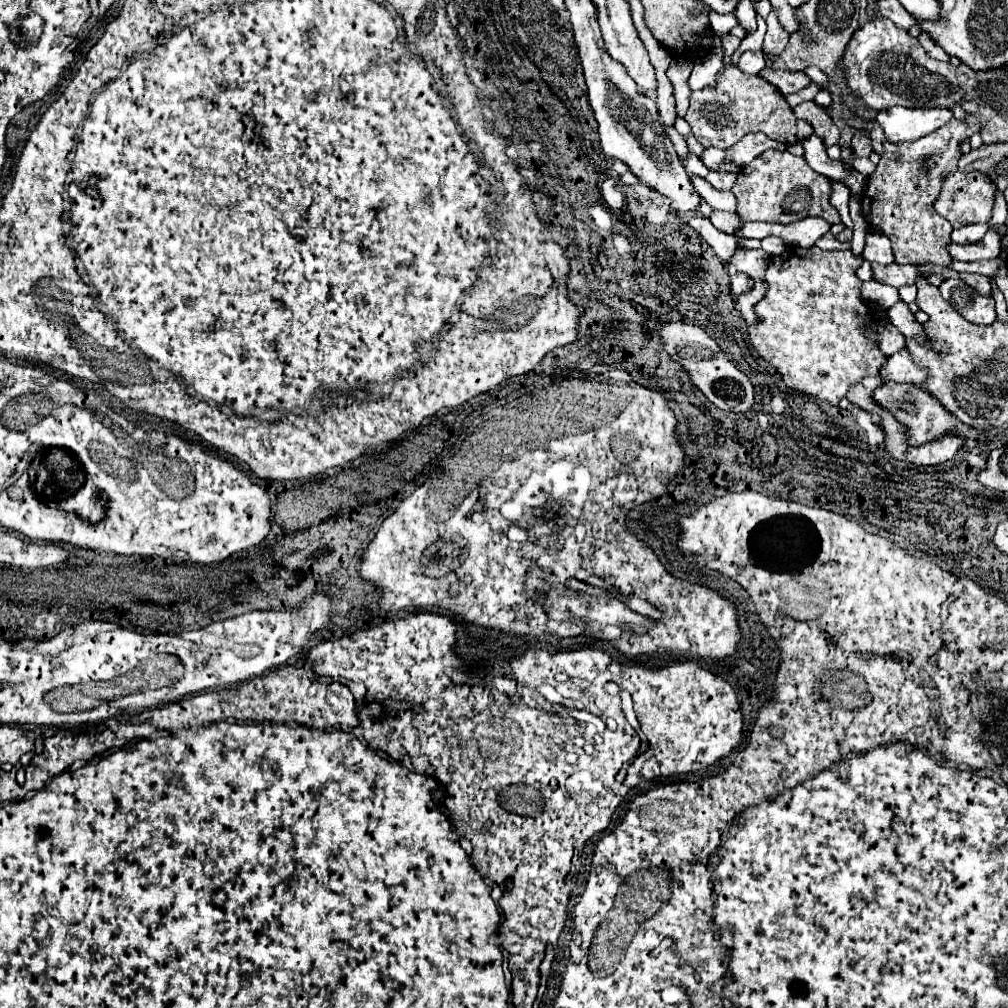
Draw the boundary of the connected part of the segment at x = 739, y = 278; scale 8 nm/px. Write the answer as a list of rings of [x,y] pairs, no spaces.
[[[735,272],[730,275],[731,292],[739,295],[747,290],[750,277],[747,274]]]

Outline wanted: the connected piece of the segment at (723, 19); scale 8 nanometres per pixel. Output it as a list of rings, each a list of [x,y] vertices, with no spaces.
[[[715,13],[715,19],[717,21],[711,21],[711,29],[715,33],[727,33],[727,31],[731,31],[737,25],[737,19],[735,19],[733,13],[729,13],[729,15],[717,15]]]

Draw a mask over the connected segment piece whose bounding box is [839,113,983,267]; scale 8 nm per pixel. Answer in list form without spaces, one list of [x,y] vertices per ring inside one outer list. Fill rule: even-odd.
[[[839,113],[839,119],[843,119],[847,127],[867,131],[869,139],[873,141],[873,151],[879,153],[881,157],[875,173],[869,175],[869,183],[861,199],[861,209],[867,225],[883,231],[889,237],[893,245],[895,263],[911,263],[911,265],[937,263],[941,267],[949,267],[951,257],[945,247],[947,243],[951,243],[949,235],[953,227],[943,217],[937,215],[933,203],[939,195],[945,173],[957,169],[957,161],[961,157],[959,143],[981,131],[983,125],[979,123],[979,119],[975,119],[975,115],[971,113],[967,113],[965,119],[953,117],[947,125],[939,127],[927,137],[917,141],[905,141],[899,145],[889,143],[875,121],[863,121],[861,117],[851,113]]]

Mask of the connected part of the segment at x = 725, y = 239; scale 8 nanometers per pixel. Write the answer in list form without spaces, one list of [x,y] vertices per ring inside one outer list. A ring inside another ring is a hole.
[[[693,217],[689,219],[689,225],[715,249],[715,253],[724,262],[731,265],[731,257],[736,248],[737,240],[733,235],[727,235],[711,225],[707,217]]]

